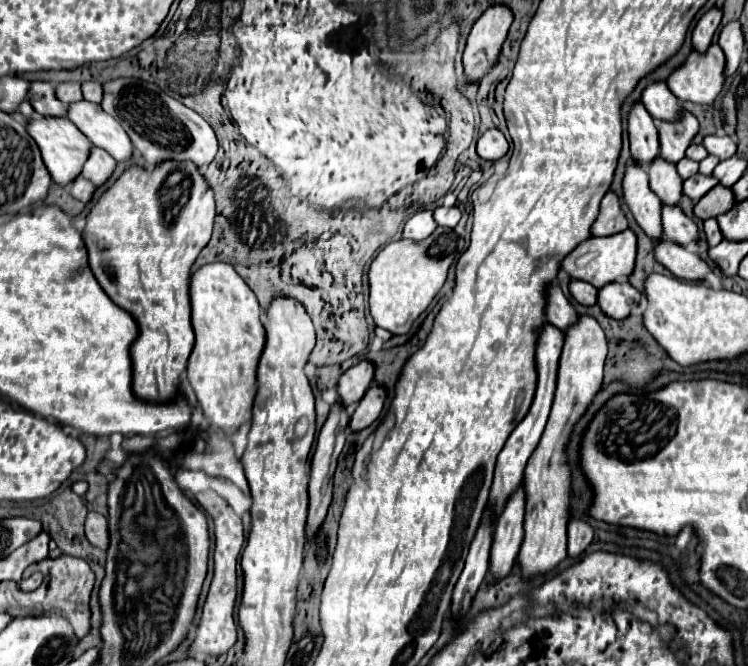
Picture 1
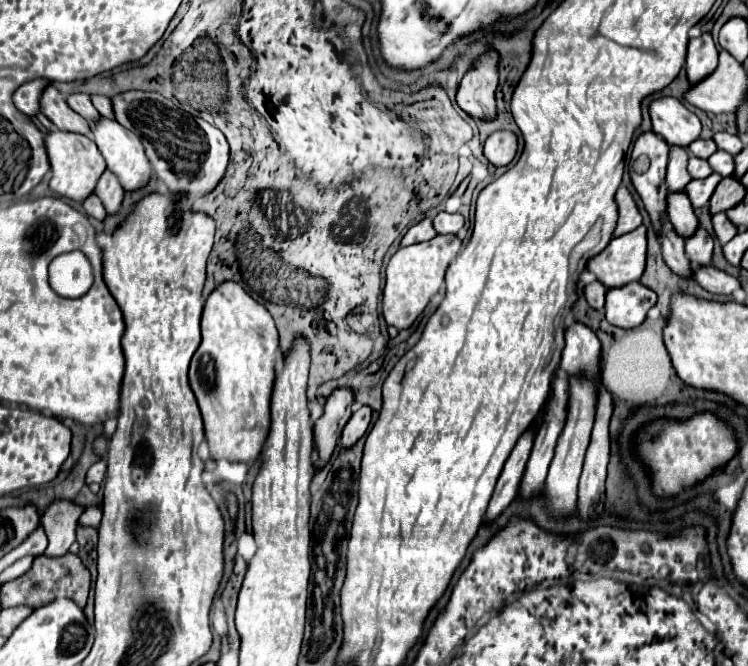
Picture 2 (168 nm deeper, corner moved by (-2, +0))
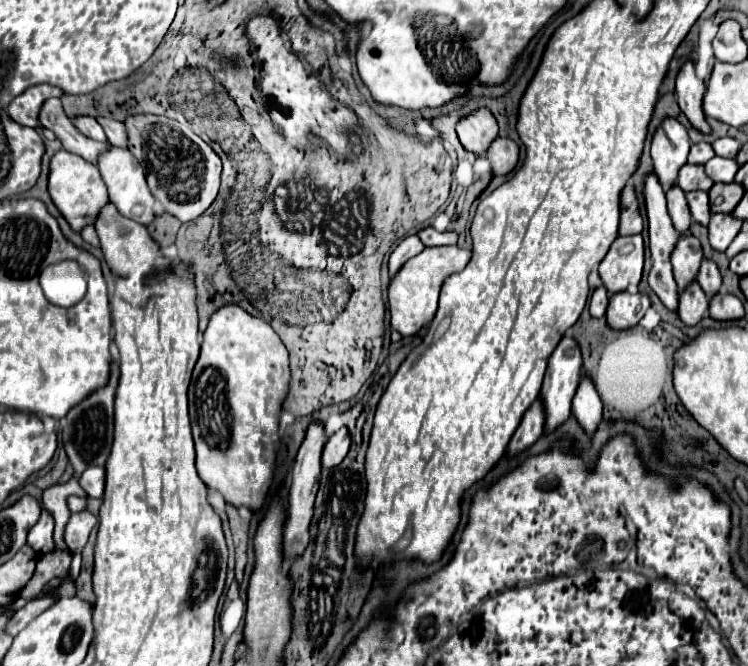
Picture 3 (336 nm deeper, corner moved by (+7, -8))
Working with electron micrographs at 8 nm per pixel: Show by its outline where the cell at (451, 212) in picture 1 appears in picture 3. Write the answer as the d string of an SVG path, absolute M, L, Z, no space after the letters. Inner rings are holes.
M427 226L417 232L421 242L425 246L451 246L457 244L457 234L455 232L437 232L433 226Z

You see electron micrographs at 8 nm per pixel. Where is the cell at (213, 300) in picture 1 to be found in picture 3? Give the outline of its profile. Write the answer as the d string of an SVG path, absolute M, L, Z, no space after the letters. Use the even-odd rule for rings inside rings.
M223 306L213 316L203 334L201 356L195 364L189 384L189 416L197 452L197 472L207 488L219 492L227 504L259 512L265 504L273 482L277 442L279 442L279 412L289 392L291 370L289 352L277 332L261 318L253 318L239 306Z

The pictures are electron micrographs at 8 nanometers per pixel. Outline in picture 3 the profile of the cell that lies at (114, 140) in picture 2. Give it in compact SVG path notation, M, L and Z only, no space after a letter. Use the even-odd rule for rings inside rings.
M111 146L111 150L107 154L99 156L97 168L103 176L103 182L107 184L109 200L117 206L119 214L129 218L129 220L135 220L143 226L149 226L157 216L155 214L155 198L153 198L153 194L145 182L145 172L139 166L139 162L135 160L135 156L129 150L119 150L117 146Z

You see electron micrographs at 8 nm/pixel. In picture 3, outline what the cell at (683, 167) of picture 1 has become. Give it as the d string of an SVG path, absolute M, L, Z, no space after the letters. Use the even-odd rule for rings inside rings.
M685 164L679 170L679 178L677 184L683 192L691 192L691 190L709 190L713 186L713 180L705 174L703 166L693 166L693 164Z

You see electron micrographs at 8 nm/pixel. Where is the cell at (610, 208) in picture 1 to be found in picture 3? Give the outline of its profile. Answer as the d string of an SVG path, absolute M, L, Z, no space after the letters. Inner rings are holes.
M631 184L625 186L621 194L621 226L619 236L631 236L643 232L643 218L639 212L639 200Z

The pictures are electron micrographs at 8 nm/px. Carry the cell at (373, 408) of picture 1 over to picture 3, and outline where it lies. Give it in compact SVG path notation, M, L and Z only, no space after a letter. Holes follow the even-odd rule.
M341 428L339 432L335 432L327 442L325 442L325 450L321 456L321 466L323 468L333 468L337 464L343 462L343 458L349 452L349 444L351 444L351 436L347 428Z

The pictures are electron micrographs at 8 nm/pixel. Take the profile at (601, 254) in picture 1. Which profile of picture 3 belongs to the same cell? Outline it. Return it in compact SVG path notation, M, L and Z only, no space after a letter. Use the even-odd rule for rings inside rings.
M619 236L611 244L607 256L599 264L601 280L611 294L625 292L625 290L629 290L641 282L643 254L645 254L645 246L643 246L641 236L629 236L629 238ZM625 242L631 242L635 248L629 254L619 254L619 246L623 246Z

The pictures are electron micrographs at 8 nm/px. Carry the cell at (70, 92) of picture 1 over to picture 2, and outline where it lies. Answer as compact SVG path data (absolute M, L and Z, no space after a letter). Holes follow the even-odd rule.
M82 92L68 94L66 102L68 102L68 106L70 106L74 112L78 112L80 116L84 116L90 124L92 124L96 118L100 118L100 114L98 114L98 110L92 106L88 94L82 94Z

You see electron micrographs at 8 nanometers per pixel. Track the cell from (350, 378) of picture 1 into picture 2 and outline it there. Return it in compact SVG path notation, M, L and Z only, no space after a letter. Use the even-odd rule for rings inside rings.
M336 388L324 406L322 418L314 424L314 436L316 436L316 448L318 448L318 462L316 468L322 468L328 458L334 452L336 440L346 426L346 422L352 416L352 404L354 404L354 390L352 388Z

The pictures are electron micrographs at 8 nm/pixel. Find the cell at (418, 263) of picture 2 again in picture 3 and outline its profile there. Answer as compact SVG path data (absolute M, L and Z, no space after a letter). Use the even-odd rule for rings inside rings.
M441 246L441 248L425 248L415 258L407 260L407 266L391 280L389 286L389 308L391 308L391 328L397 330L401 336L413 336L423 326L431 324L437 312L439 290L455 272L461 272L467 262L471 260L471 252L459 246Z

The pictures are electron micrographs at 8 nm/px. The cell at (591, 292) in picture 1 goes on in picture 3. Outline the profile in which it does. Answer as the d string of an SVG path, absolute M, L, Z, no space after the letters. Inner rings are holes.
M599 286L593 296L591 296L591 302L589 302L589 312L593 318L601 318L605 316L607 312L607 306L609 306L609 292L605 286Z

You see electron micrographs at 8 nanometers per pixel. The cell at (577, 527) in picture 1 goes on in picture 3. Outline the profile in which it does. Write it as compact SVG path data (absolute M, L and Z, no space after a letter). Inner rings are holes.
M581 378L581 384L573 398L573 414L577 416L579 424L589 434L593 434L597 430L601 416L603 416L603 404L601 404L599 394L595 392L595 386L589 378Z

